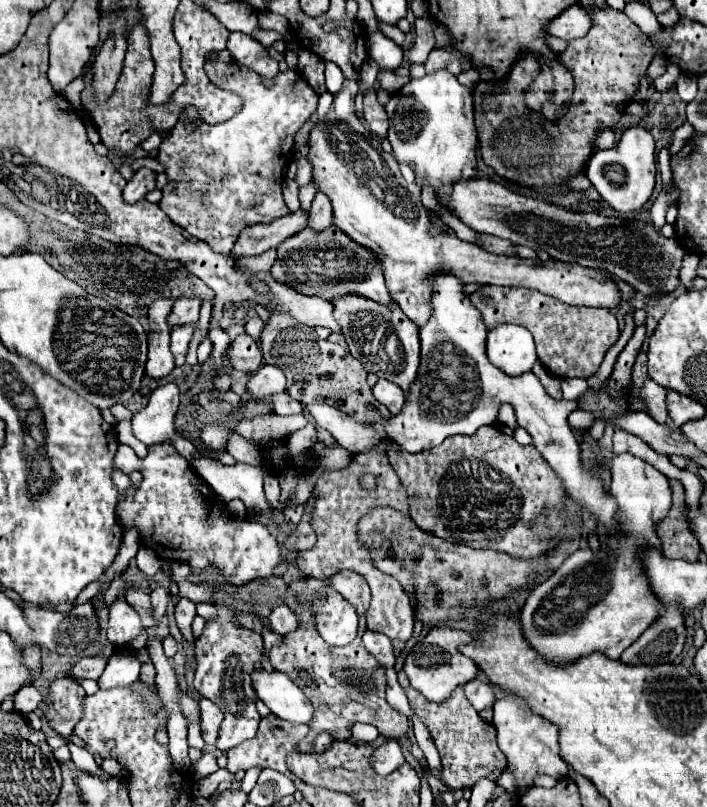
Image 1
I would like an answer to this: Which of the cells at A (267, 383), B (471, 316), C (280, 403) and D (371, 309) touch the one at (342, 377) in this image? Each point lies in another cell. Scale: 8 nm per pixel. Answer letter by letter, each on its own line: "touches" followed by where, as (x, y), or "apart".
A: touches (283, 373)
B: touches (347, 413)
C: touches (293, 398)
D: touches (357, 360)

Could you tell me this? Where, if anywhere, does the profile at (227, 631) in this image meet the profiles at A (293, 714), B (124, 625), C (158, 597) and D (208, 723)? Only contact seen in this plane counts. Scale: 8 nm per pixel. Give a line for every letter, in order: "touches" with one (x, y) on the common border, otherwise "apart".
A: touches (250, 681)
B: apart
C: apart
D: touches (221, 713)

